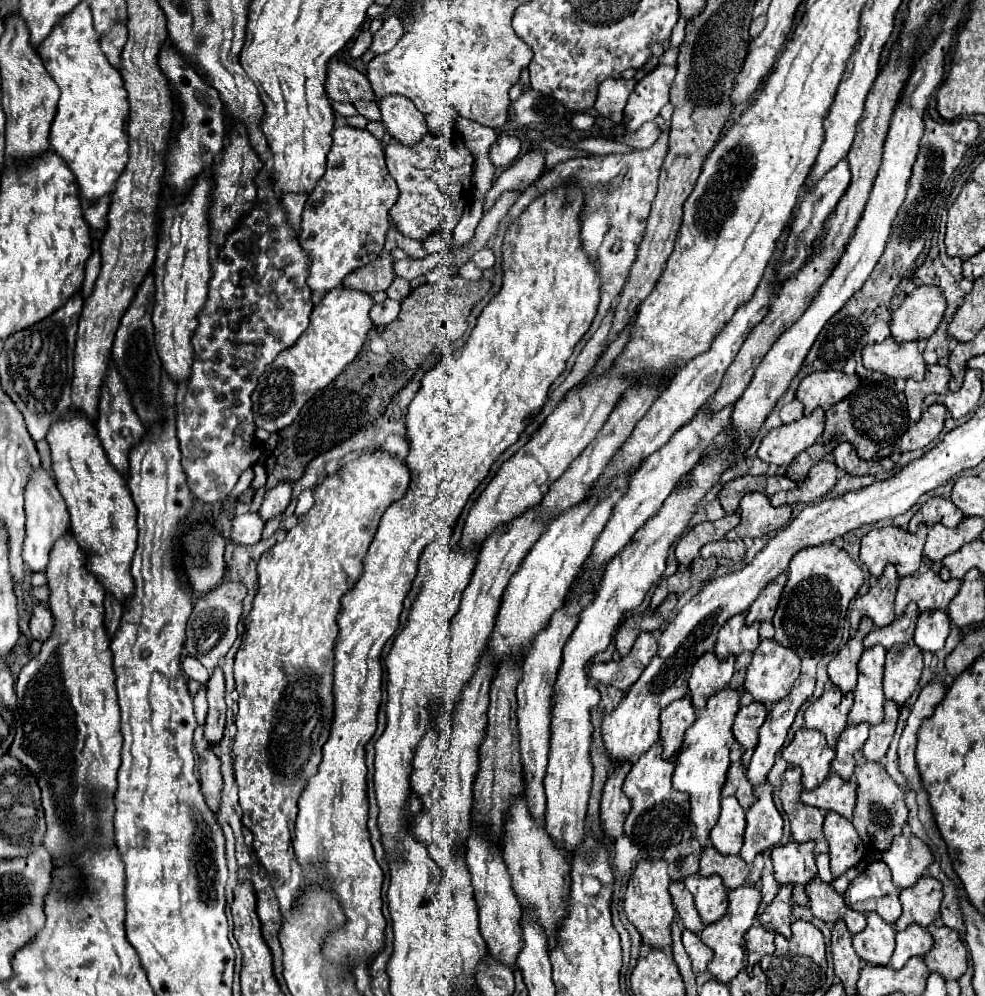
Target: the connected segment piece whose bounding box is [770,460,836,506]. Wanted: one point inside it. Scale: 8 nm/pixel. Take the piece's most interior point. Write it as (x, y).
(821, 478)

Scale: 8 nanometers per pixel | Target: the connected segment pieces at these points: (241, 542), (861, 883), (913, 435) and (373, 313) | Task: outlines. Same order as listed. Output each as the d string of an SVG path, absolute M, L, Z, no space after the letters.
M242 514L242 516L234 516L232 520L232 532L230 532L230 544L234 546L252 546L260 540L262 530L264 530L264 522L260 520L258 514Z
M880 860L880 862L872 862L850 884L850 888L844 894L844 900L852 910L858 910L862 914L876 912L888 924L894 924L902 912L898 896L900 896L900 888L892 884L890 870Z
M932 404L922 412L922 418L912 424L894 444L894 448L898 452L908 452L908 450L918 450L928 446L934 438L938 438L938 434L942 432L946 420L946 408L942 408L942 404Z
M384 300L382 304L374 304L370 310L370 318L374 322L374 326L386 326L390 324L400 312L400 302L396 300Z

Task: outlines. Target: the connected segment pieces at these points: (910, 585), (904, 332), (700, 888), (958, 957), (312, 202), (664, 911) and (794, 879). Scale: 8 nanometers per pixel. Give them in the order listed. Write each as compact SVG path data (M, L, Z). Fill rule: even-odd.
M934 570L924 574L916 572L910 576L900 578L896 590L896 616L900 618L910 602L918 604L918 610L946 610L950 600L958 594L960 580L942 582Z
M920 286L908 292L902 306L892 312L890 338L896 342L930 338L938 328L944 310L946 300L942 300L938 288Z
M692 874L692 876L686 876L682 882L692 892L698 914L704 924L712 924L726 914L728 894L720 876L704 878L700 874Z
M930 924L928 932L934 938L932 950L924 956L924 962L930 972L938 972L944 980L958 980L966 968L966 946L956 930L950 930L940 924Z
M338 126L332 130L332 148L326 160L326 174L318 180L314 192L308 194L300 244L312 256L308 284L312 292L328 292L342 280L376 260L384 248L390 228L388 210L398 198L398 188L386 170L384 146L364 128Z
M640 860L624 894L624 912L640 932L642 942L664 950L670 948L670 924L676 914L668 886L670 886L670 876L668 876L666 860Z
M788 842L784 846L776 846L772 850L772 864L774 878L780 884L792 884L792 900L800 906L806 906L808 900L804 886L816 876L814 842Z

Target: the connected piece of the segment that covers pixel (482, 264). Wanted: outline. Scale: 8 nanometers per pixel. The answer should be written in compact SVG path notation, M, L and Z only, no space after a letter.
M482 248L482 250L478 250L478 252L474 252L472 254L472 258L470 258L478 268L492 268L494 266L494 262L496 262L496 258L494 258L494 254L488 250L488 248Z

